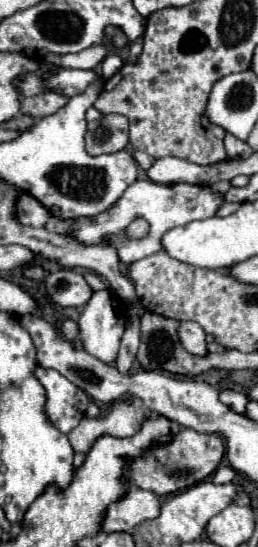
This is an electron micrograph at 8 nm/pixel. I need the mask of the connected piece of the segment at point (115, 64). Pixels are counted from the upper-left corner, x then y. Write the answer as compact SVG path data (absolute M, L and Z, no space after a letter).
M106 55L100 65L102 65L102 77L110 79L124 65L124 61L120 55Z

